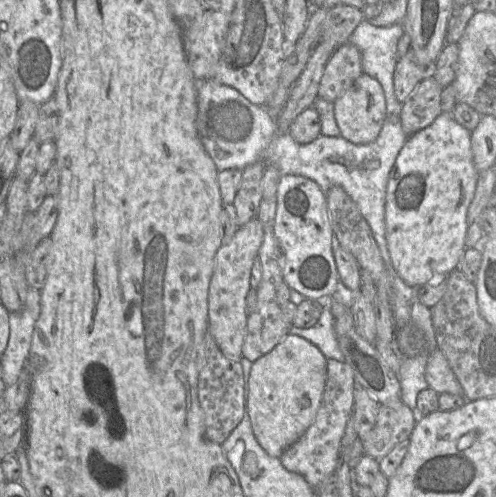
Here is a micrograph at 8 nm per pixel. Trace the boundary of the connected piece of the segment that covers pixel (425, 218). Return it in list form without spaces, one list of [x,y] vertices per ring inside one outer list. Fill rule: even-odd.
[[[451,112],[441,113],[429,126],[408,137],[389,173],[385,202],[388,251],[395,271],[407,285],[419,288],[429,282],[441,282],[442,280],[447,279],[449,273],[457,268],[462,253],[466,249],[465,236],[467,232],[467,211],[475,195],[478,173],[479,172],[476,170],[473,161],[471,132],[457,123]]]

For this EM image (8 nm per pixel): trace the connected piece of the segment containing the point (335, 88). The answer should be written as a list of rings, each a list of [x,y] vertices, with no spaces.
[[[350,42],[339,46],[325,65],[317,97],[335,102],[363,74],[361,54]]]

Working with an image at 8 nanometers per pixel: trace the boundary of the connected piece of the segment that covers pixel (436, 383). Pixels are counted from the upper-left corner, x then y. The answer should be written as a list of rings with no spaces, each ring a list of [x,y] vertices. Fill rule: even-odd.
[[[439,348],[430,353],[428,357],[425,378],[428,386],[438,394],[450,393],[463,396],[463,388]]]

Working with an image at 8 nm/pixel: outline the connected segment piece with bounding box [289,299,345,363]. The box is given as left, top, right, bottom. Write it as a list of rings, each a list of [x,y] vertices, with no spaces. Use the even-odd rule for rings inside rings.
[[[331,299],[317,300],[323,306],[323,311],[317,323],[308,329],[290,326],[289,333],[304,338],[314,344],[326,357],[344,363],[345,358],[339,348],[334,330],[334,321],[330,309]]]

